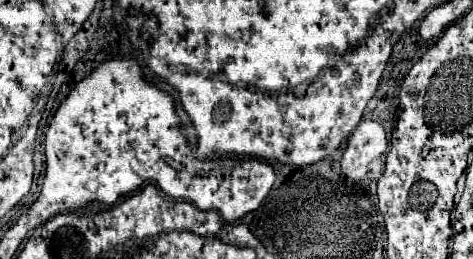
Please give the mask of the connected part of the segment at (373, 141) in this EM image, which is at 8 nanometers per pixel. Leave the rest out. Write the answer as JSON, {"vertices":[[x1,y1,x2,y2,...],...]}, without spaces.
{"vertices":[[360,121,356,131,348,139,348,147,342,155,342,173,352,179,360,181,366,177,368,163,388,149,388,139,380,123,376,121]]}

